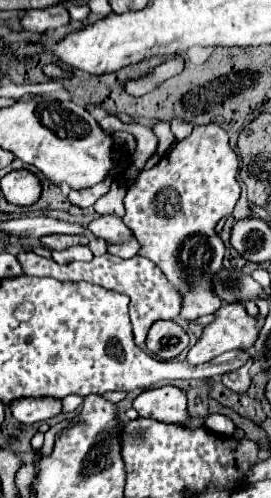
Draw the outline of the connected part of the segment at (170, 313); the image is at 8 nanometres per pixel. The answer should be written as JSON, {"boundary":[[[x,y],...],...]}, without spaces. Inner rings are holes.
{"boundary":[[[21,250],[17,254],[19,264],[23,266],[23,274],[27,276],[51,276],[57,280],[71,280],[71,282],[91,282],[91,284],[101,284],[103,288],[109,290],[117,290],[117,292],[125,292],[131,298],[129,304],[129,314],[131,314],[131,322],[133,322],[133,334],[135,334],[135,342],[139,348],[145,348],[145,338],[149,328],[153,326],[153,322],[157,320],[175,320],[181,312],[183,306],[183,296],[181,292],[165,278],[165,274],[147,258],[143,256],[135,256],[129,260],[105,254],[99,258],[93,258],[91,262],[71,262],[65,266],[55,264],[51,258],[43,258],[37,256],[31,250]]]}

